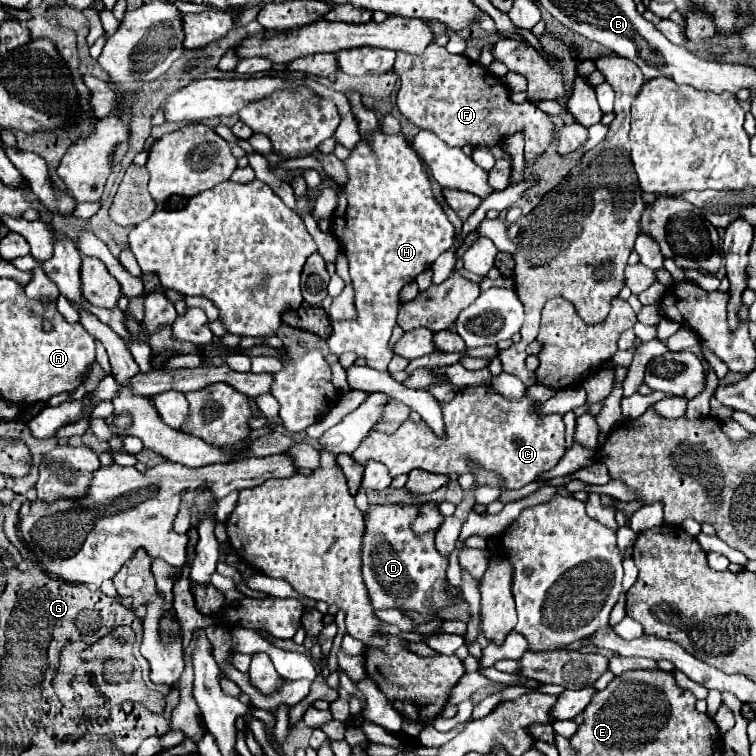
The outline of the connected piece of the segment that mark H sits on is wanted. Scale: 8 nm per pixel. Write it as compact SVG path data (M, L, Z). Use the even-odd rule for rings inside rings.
M376 132L368 138L362 138L344 164L348 166L350 180L344 186L332 182L338 194L338 206L332 214L332 228L350 262L358 318L348 322L332 322L332 336L328 338L328 346L336 356L344 352L356 352L368 360L370 368L386 372L386 366L394 356L388 348L388 340L392 336L392 328L396 326L396 314L400 306L398 294L404 284L412 282L420 272L428 270L442 252L452 248L456 230L430 190L422 160L414 154L412 148L408 148L408 142L402 136L384 136Z

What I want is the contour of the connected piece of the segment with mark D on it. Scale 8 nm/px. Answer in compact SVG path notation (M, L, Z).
M408 504L408 506L370 506L368 520L366 520L366 534L364 534L364 552L362 552L362 562L364 562L364 584L370 594L370 602L374 610L380 608L406 608L406 610L416 610L422 614L436 614L438 608L452 606L448 598L454 598L446 590L446 568L448 560L438 554L434 548L434 534L424 534L424 536L414 536L410 530L410 524L414 522L418 514L418 506Z

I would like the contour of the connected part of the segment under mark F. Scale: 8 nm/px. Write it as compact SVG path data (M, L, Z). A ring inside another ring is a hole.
M430 44L424 54L398 54L394 70L398 72L402 86L398 92L398 108L400 112L414 122L416 126L434 132L440 140L444 140L448 146L464 146L466 142L470 142L472 146L490 146L496 158L508 158L502 150L502 138L514 132L524 132L526 136L526 162L534 162L534 158L538 158L548 144L554 138L554 124L550 122L548 114L544 114L542 110L538 110L532 102L522 102L522 104L514 104L508 98L508 90L504 88L502 80L492 76L486 68L482 68L478 62L456 54L450 54L446 48L438 46L438 44Z

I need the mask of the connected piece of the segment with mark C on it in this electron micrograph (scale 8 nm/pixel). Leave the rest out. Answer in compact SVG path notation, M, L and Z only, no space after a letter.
M486 384L464 388L464 390L458 390L450 402L440 402L442 416L444 416L444 438L432 434L432 430L426 422L414 424L412 420L408 420L392 434L370 430L370 434L364 438L364 442L360 442L360 446L352 452L352 458L360 466L366 466L370 460L382 462L388 468L388 472L392 474L392 478L396 478L400 474L410 474L414 468L420 468L420 470L426 470L432 474L446 474L446 476L466 474L466 472L472 472L468 464L476 462L484 470L498 474L504 482L504 488L516 490L516 488L522 488L522 486L534 482L540 474L552 470L566 452L566 428L564 428L562 416L550 414L548 418L544 418L542 414L536 414L532 410L532 406L534 406L534 400L528 398L528 394L524 394L522 398L510 400Z

